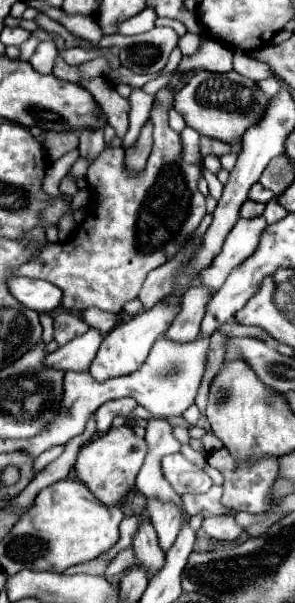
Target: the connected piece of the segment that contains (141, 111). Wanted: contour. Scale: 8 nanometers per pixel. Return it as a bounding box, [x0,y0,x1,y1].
[122,89,154,149]

